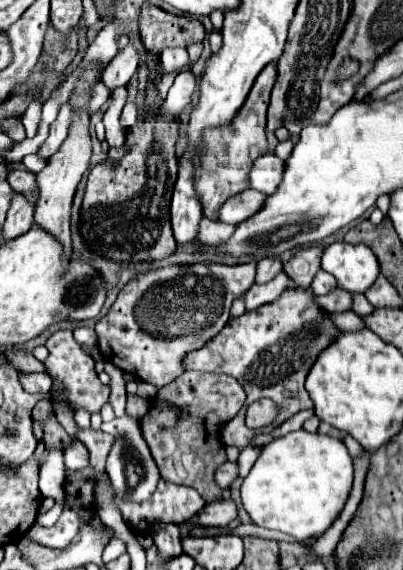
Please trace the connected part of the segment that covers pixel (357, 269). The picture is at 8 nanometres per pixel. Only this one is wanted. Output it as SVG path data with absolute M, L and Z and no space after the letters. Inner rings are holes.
M332 243L324 249L322 269L338 279L338 285L348 293L364 293L378 277L378 261L366 245Z

